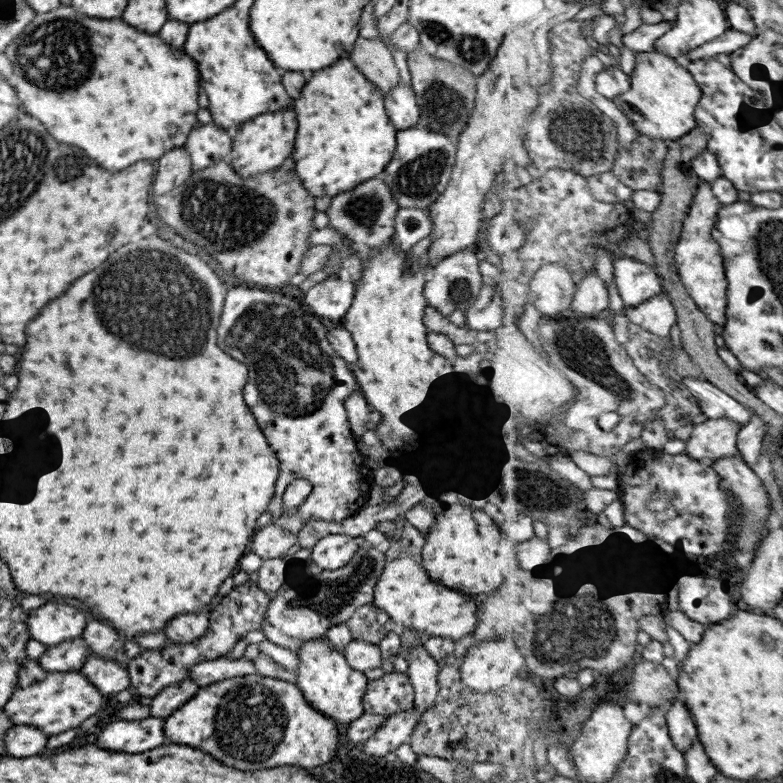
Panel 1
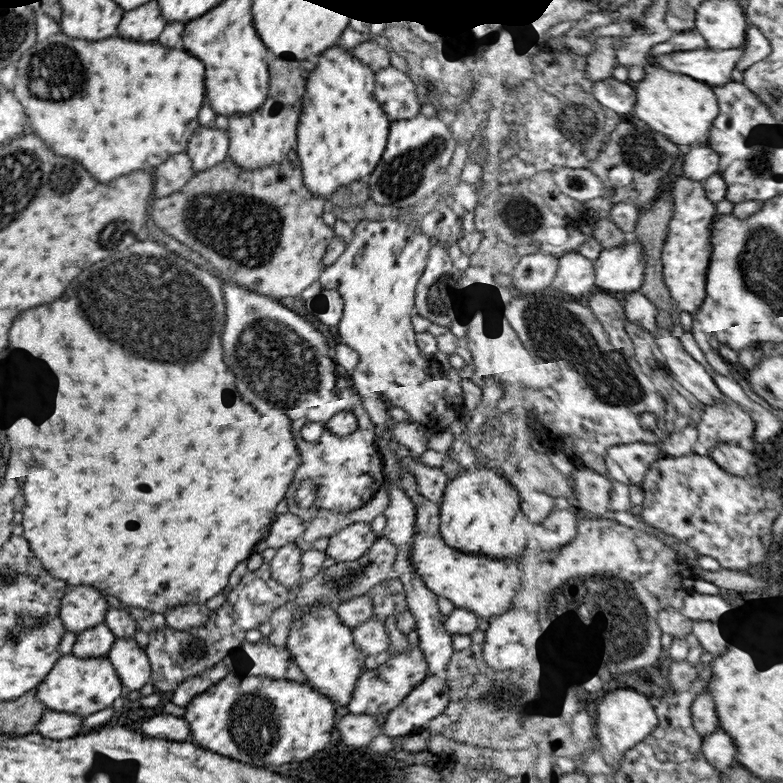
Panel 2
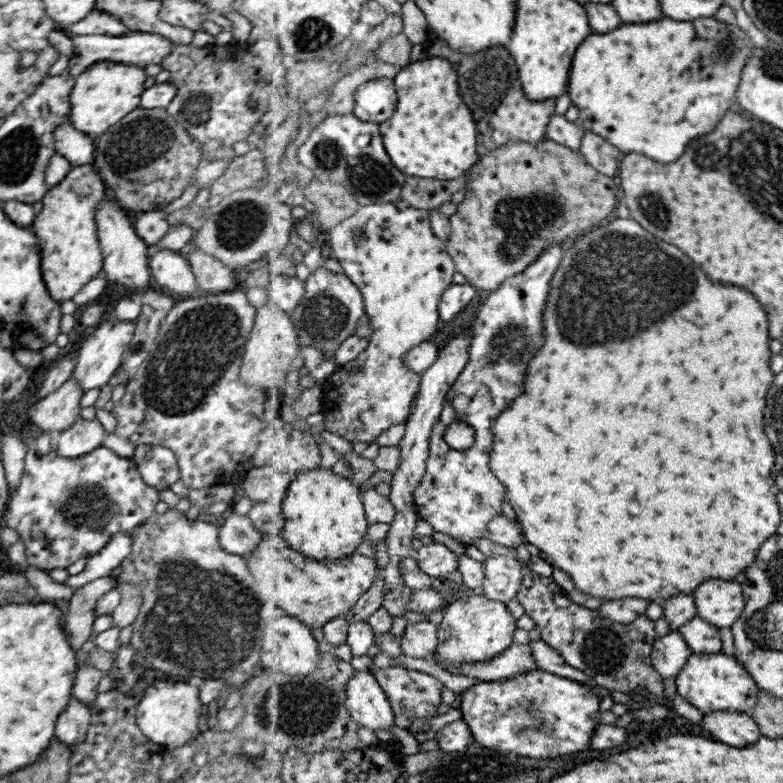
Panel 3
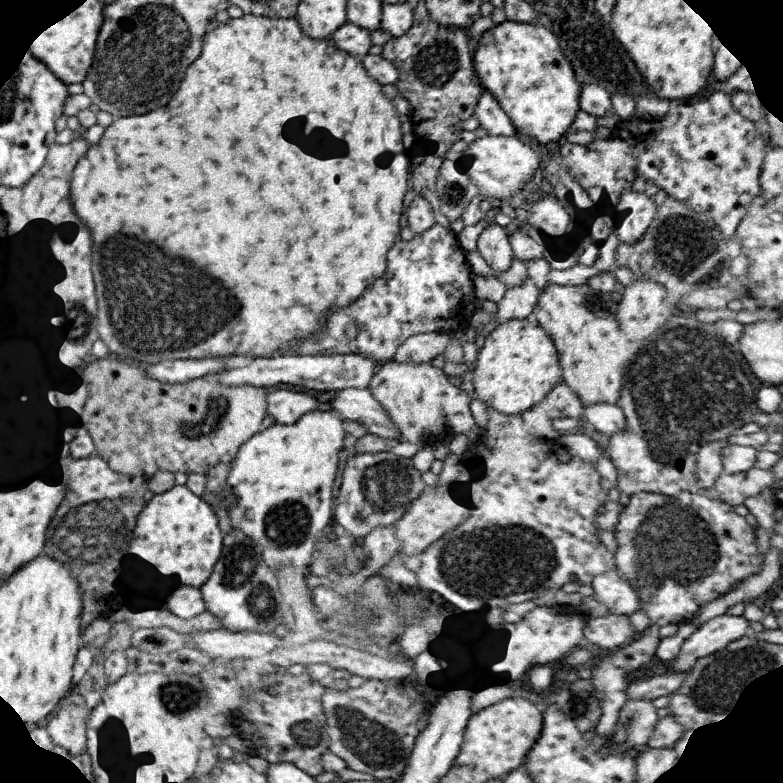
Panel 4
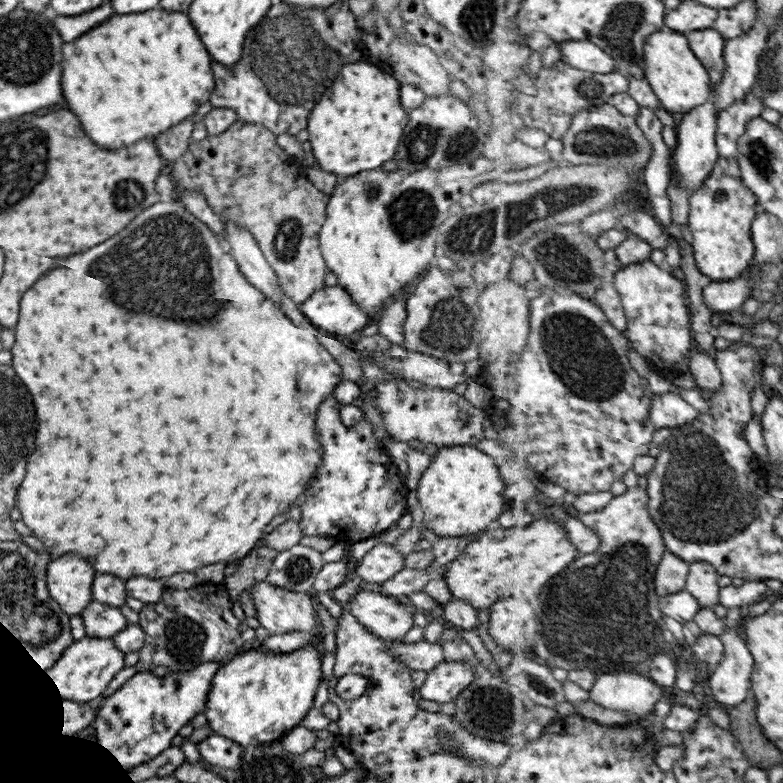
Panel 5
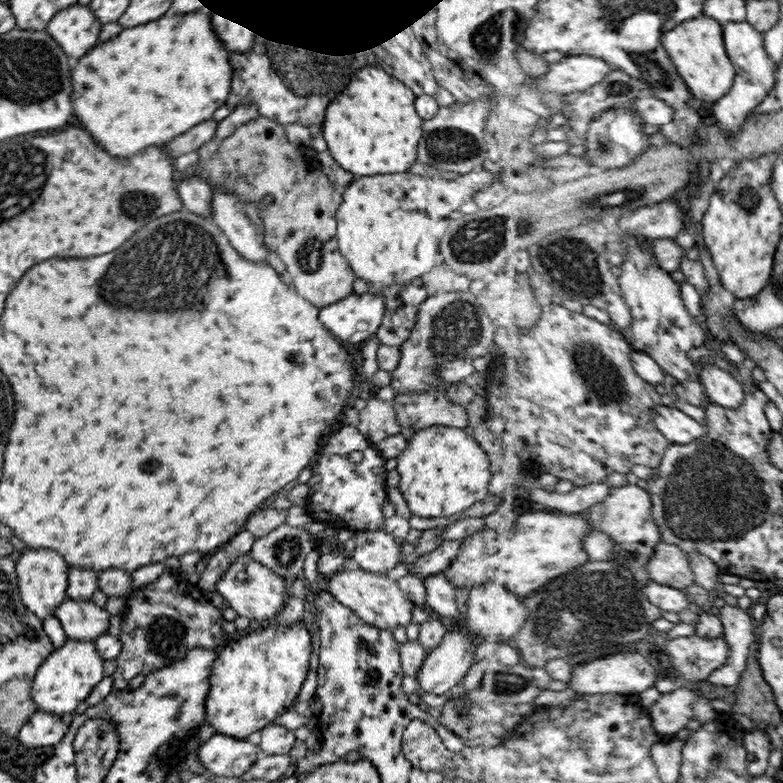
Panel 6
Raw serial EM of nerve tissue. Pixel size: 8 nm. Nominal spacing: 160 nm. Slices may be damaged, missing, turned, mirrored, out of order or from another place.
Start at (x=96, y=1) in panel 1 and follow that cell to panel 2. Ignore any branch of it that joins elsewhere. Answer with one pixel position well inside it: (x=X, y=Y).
(x=86, y=14)

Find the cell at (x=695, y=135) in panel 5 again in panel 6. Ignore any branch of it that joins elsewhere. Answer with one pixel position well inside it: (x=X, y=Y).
(x=757, y=78)

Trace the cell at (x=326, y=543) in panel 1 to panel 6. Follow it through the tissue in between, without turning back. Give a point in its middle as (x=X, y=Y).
(x=377, y=551)

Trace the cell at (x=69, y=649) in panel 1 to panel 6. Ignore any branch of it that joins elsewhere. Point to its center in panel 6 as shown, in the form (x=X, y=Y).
(x=82, y=621)

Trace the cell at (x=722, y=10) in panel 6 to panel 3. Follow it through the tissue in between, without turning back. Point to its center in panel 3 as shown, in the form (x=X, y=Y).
(x=96, y=22)

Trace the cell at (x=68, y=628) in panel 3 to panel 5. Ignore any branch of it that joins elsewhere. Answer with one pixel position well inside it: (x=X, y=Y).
(x=703, y=583)

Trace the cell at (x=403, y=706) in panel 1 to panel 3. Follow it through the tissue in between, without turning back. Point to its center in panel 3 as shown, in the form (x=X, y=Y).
(x=413, y=694)

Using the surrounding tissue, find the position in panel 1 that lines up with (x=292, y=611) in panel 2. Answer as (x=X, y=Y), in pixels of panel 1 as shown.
(x=285, y=617)

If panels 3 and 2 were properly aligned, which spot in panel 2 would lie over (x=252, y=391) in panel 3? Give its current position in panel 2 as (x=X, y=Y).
(x=534, y=375)

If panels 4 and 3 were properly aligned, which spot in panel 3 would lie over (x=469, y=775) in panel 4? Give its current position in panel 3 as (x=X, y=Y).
(x=52, y=194)

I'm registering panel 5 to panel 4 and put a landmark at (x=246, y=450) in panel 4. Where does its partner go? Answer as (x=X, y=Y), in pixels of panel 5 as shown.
(x=330, y=242)

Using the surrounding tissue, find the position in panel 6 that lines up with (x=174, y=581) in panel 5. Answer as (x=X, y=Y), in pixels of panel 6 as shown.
(x=154, y=582)

